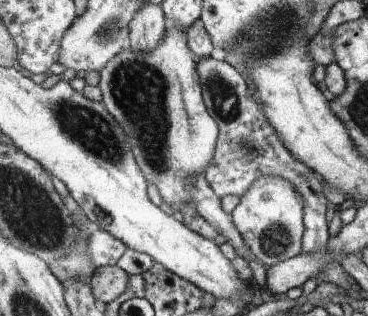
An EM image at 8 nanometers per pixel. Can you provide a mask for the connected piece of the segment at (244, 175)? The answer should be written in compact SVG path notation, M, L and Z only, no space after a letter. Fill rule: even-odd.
M212 57L198 59L198 73L203 87L204 98L210 113L218 121L220 137L218 148L215 149L214 161L205 172L206 179L219 198L229 194L245 196L261 177L277 177L291 181L304 198L304 232L303 253L317 253L318 256L327 252L327 240L331 236L327 222L327 208L331 202L324 193L323 180L311 167L299 160L287 148L279 136L278 130L270 123L262 106L259 106L255 93L249 95L245 76L222 60Z

